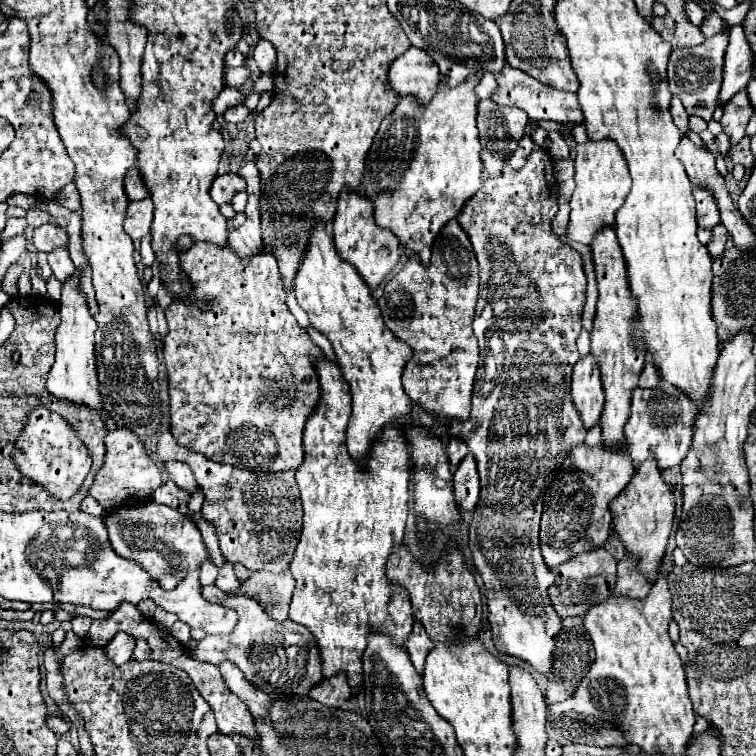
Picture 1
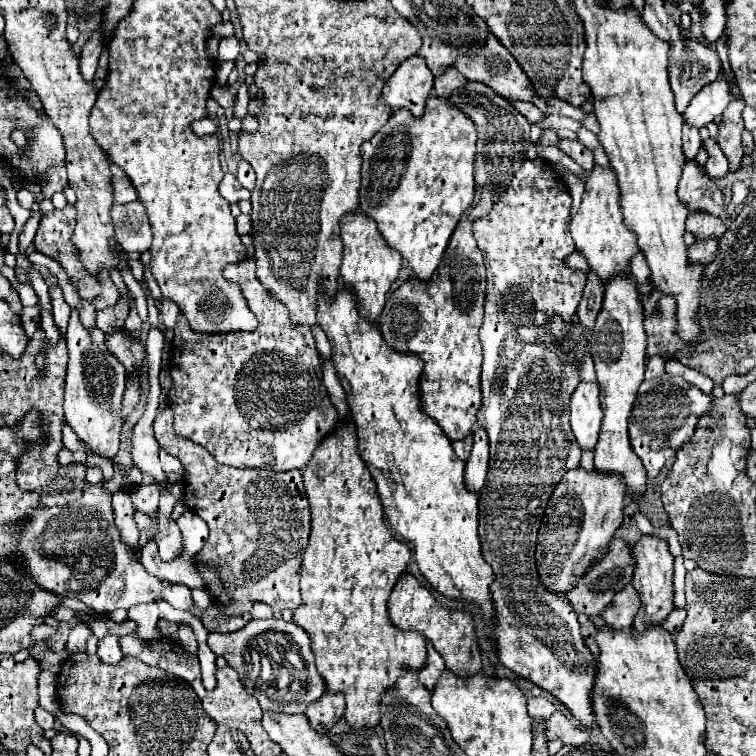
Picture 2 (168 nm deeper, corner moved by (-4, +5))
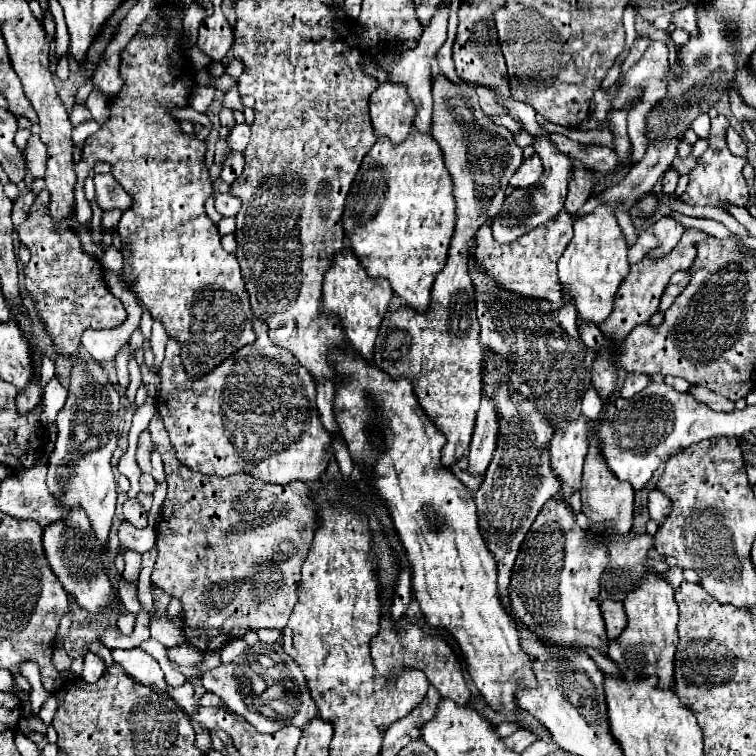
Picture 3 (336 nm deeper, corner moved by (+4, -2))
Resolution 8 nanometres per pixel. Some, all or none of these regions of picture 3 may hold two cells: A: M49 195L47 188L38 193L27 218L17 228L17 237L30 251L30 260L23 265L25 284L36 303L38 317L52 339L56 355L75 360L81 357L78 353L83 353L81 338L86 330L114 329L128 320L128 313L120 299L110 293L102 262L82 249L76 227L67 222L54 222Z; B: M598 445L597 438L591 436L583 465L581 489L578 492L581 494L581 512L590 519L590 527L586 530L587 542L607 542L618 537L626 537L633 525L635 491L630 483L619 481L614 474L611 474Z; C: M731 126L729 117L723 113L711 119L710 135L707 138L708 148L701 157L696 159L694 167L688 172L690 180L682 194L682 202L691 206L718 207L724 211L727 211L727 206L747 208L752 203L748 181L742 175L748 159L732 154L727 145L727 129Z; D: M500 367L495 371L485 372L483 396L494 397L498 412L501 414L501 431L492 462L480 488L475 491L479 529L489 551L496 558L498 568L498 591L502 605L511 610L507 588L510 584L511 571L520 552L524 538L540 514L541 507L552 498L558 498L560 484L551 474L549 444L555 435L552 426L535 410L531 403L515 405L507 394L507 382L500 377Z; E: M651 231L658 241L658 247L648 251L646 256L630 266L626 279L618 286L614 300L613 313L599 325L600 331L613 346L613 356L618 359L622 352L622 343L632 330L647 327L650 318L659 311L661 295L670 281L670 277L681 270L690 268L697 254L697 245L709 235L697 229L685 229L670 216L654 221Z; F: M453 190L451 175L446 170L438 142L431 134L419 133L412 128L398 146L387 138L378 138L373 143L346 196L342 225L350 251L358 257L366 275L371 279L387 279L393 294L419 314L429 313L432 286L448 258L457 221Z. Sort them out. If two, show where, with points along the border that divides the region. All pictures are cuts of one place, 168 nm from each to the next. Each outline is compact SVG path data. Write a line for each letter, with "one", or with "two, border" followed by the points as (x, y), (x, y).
A: one
B: one
C: one
D: one
E: two, border (686, 229), (673, 248), (664, 257), (645, 257)
F: one

